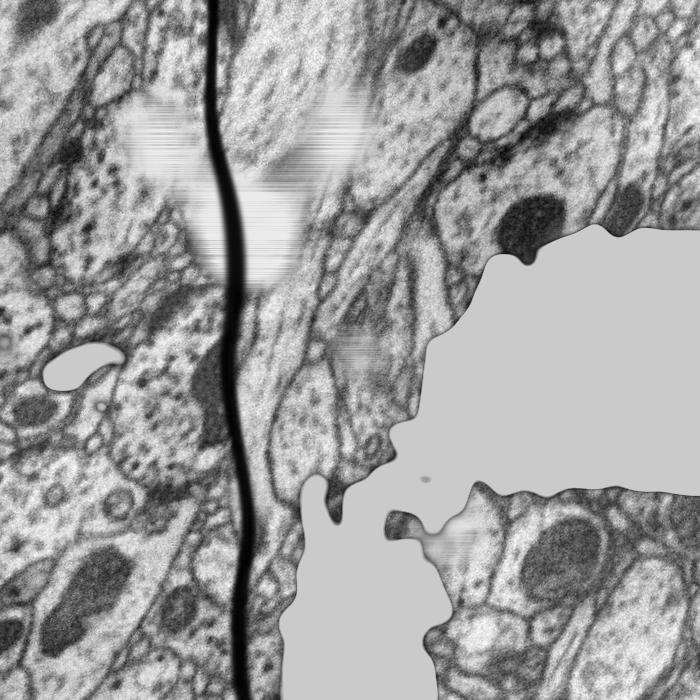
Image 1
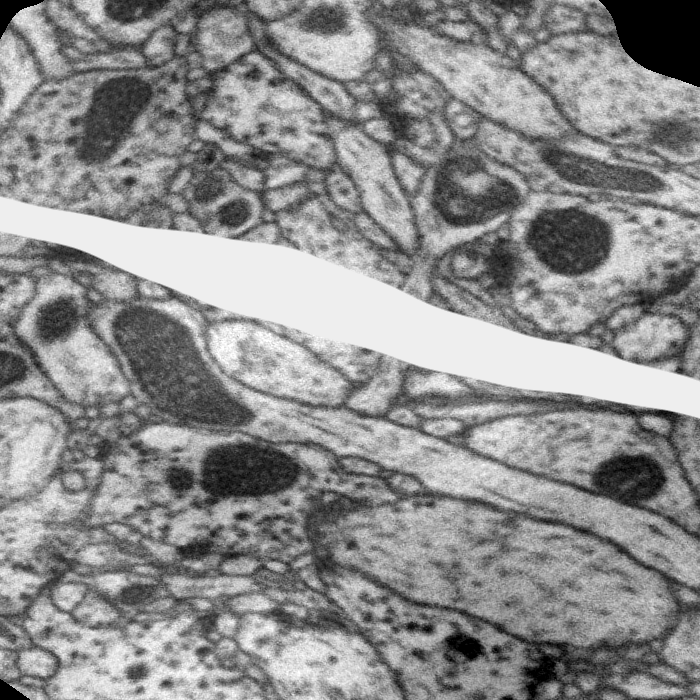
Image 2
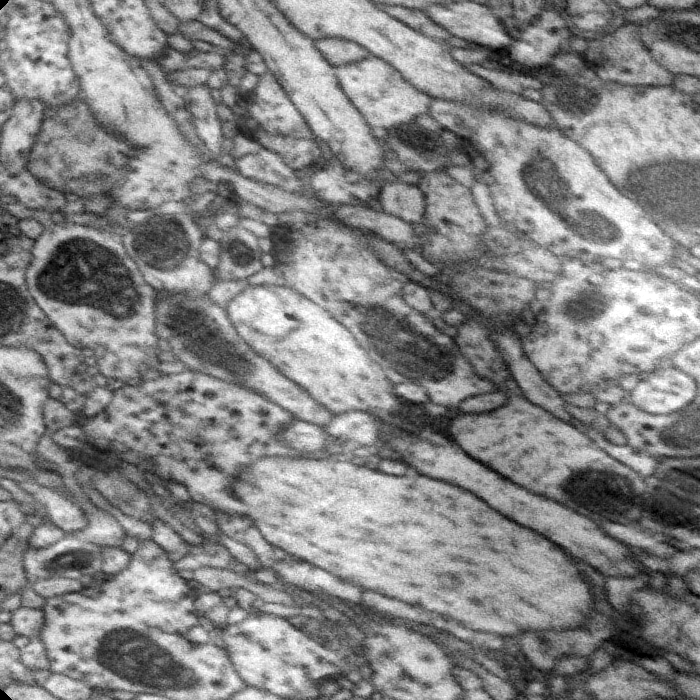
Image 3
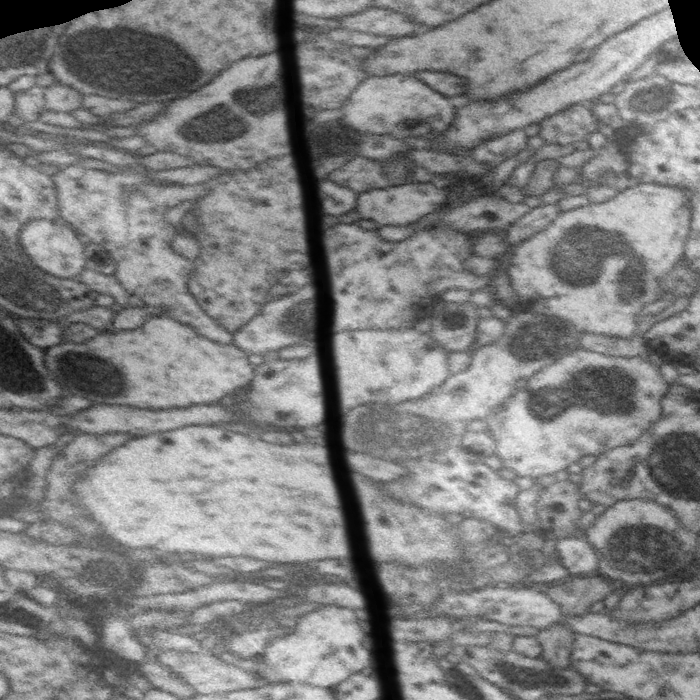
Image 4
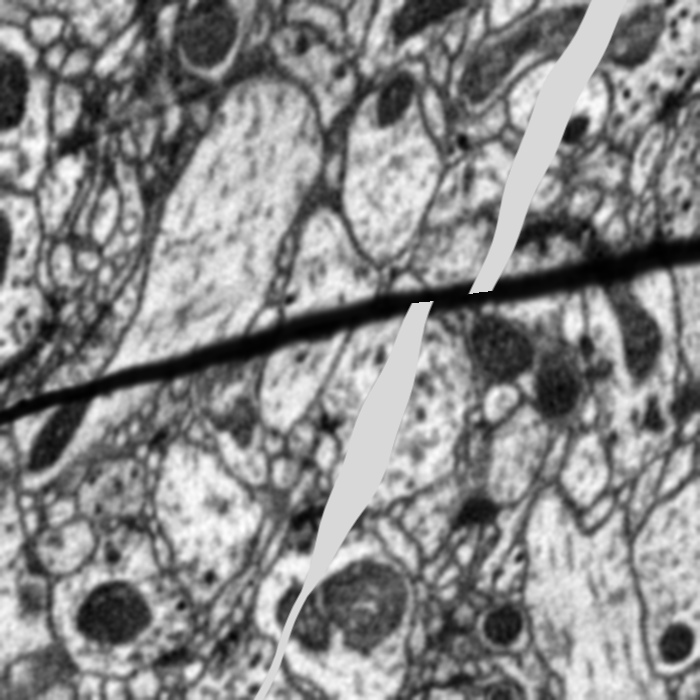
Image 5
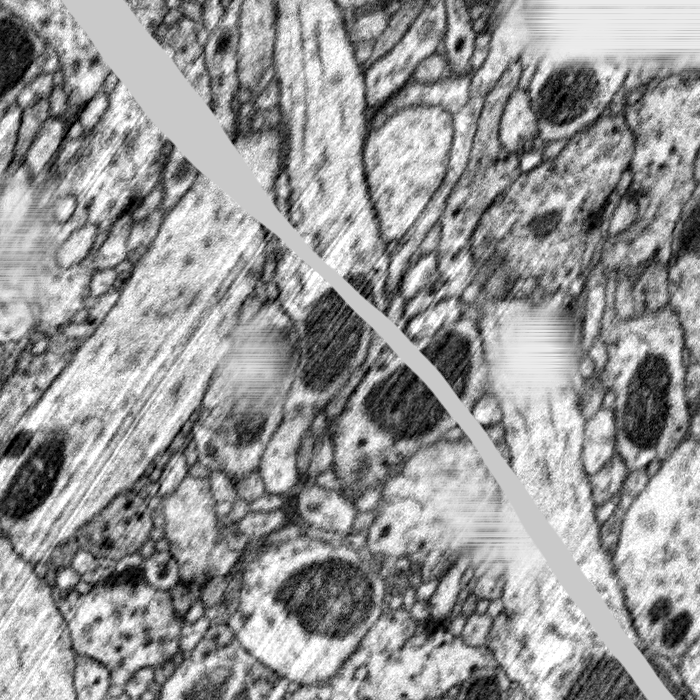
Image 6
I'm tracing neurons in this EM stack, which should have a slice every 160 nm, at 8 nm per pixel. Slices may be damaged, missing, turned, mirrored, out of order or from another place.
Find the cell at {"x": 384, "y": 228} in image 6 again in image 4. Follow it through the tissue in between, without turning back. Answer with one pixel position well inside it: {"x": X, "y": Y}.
{"x": 163, "y": 364}

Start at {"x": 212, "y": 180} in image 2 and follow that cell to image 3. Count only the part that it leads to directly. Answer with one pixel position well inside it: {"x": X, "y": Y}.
{"x": 240, "y": 254}

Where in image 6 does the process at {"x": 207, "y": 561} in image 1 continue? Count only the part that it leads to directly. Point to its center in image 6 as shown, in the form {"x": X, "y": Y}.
{"x": 203, "y": 553}

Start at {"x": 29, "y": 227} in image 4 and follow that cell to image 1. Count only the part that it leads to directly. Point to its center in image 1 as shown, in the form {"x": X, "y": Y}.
{"x": 491, "y": 120}

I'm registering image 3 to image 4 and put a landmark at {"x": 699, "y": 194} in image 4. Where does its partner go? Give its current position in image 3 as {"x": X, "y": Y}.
{"x": 90, "y": 59}

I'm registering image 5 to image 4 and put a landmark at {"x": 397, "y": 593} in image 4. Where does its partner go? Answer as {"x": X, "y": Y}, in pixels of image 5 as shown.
{"x": 98, "y": 364}

